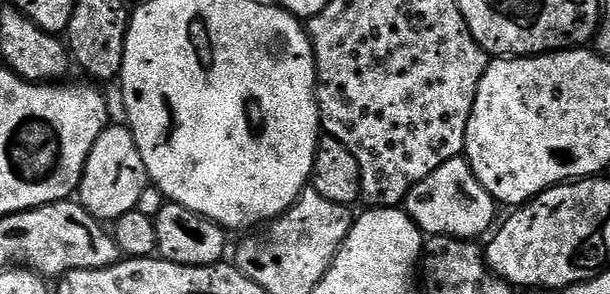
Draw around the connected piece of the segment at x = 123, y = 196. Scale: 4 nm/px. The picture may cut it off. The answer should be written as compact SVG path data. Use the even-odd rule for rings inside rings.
M113 122L102 130L99 138L95 138L95 146L91 146L91 154L81 175L79 203L97 220L112 222L136 209L139 194L143 194L149 183L133 131L124 123Z

